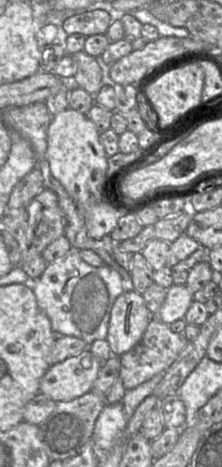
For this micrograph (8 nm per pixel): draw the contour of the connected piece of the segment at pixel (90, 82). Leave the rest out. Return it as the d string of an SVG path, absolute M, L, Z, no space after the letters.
M84 51L72 54L72 58L76 63L73 86L78 86L95 97L106 81L106 68L98 58Z

